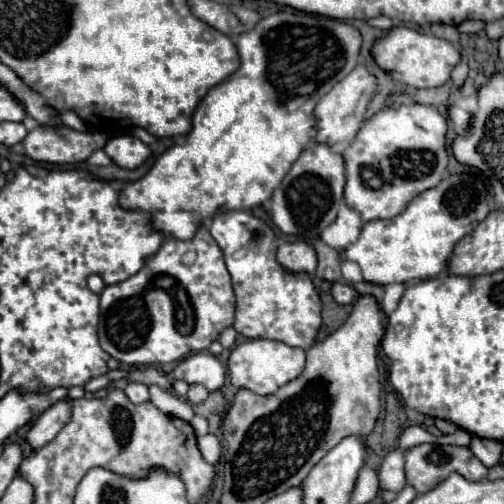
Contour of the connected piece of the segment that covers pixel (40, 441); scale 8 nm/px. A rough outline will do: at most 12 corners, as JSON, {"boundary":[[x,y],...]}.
{"boundary":[[69,402],[45,410],[27,442],[33,450],[51,442],[69,420]]}

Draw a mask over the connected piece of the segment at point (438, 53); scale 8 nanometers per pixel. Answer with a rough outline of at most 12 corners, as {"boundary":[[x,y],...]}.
{"boundary":[[405,28],[375,40],[379,70],[413,88],[443,86],[459,52]]}

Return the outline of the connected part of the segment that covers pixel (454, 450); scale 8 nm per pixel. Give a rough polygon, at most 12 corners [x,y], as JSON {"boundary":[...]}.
{"boundary":[[465,446],[405,450],[405,476],[419,494],[451,472],[483,480],[487,468]]}

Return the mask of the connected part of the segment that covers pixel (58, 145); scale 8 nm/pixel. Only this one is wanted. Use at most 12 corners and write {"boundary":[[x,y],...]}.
{"boundary":[[39,126],[23,140],[37,162],[77,164],[103,148],[101,132]]}

